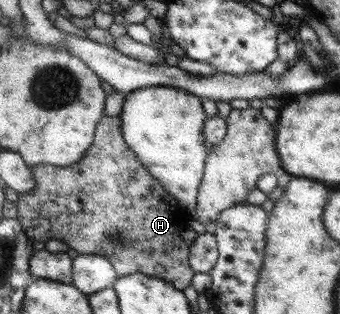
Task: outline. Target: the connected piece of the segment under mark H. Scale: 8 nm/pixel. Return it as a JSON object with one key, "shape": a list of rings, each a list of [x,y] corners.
{"shape":[[[103,115],[98,121],[95,127],[95,136],[91,146],[84,153],[84,155],[76,162],[75,166],[65,166],[59,168],[57,166],[51,166],[50,164],[37,164],[31,166],[32,174],[34,175],[34,181],[36,182],[35,189],[27,194],[18,195],[16,202],[16,218],[23,226],[26,234],[32,240],[39,240],[39,242],[47,242],[52,238],[55,240],[61,240],[63,244],[67,244],[68,248],[73,248],[79,255],[84,254],[96,254],[107,258],[112,264],[113,272],[115,272],[116,278],[121,278],[121,275],[127,274],[145,274],[149,278],[157,278],[167,284],[171,284],[176,290],[183,291],[190,286],[191,278],[194,275],[188,265],[188,246],[181,240],[181,230],[188,228],[188,222],[190,220],[190,214],[185,212],[175,200],[164,188],[160,185],[160,182],[156,181],[154,176],[148,174],[147,169],[137,160],[135,153],[127,146],[127,143],[123,140],[122,132],[120,129],[121,123],[119,116],[105,116]]]}

